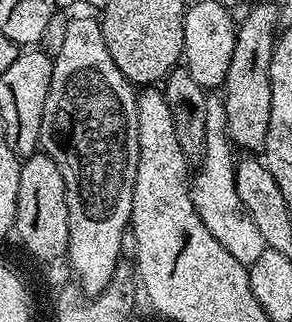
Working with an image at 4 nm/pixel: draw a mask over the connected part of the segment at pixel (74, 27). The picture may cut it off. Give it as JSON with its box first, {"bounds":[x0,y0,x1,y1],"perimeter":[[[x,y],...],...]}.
{"bounds":[40,16,139,295],"perimeter":[[[93,16],[77,17],[65,27],[61,45],[53,57],[51,87],[43,105],[40,148],[59,167],[65,184],[65,202],[69,216],[69,251],[67,262],[77,276],[76,284],[85,295],[101,295],[110,288],[121,244],[126,244],[130,228],[133,188],[139,163],[137,138],[137,93],[134,86],[115,67],[115,59],[107,51],[100,22]]]}

